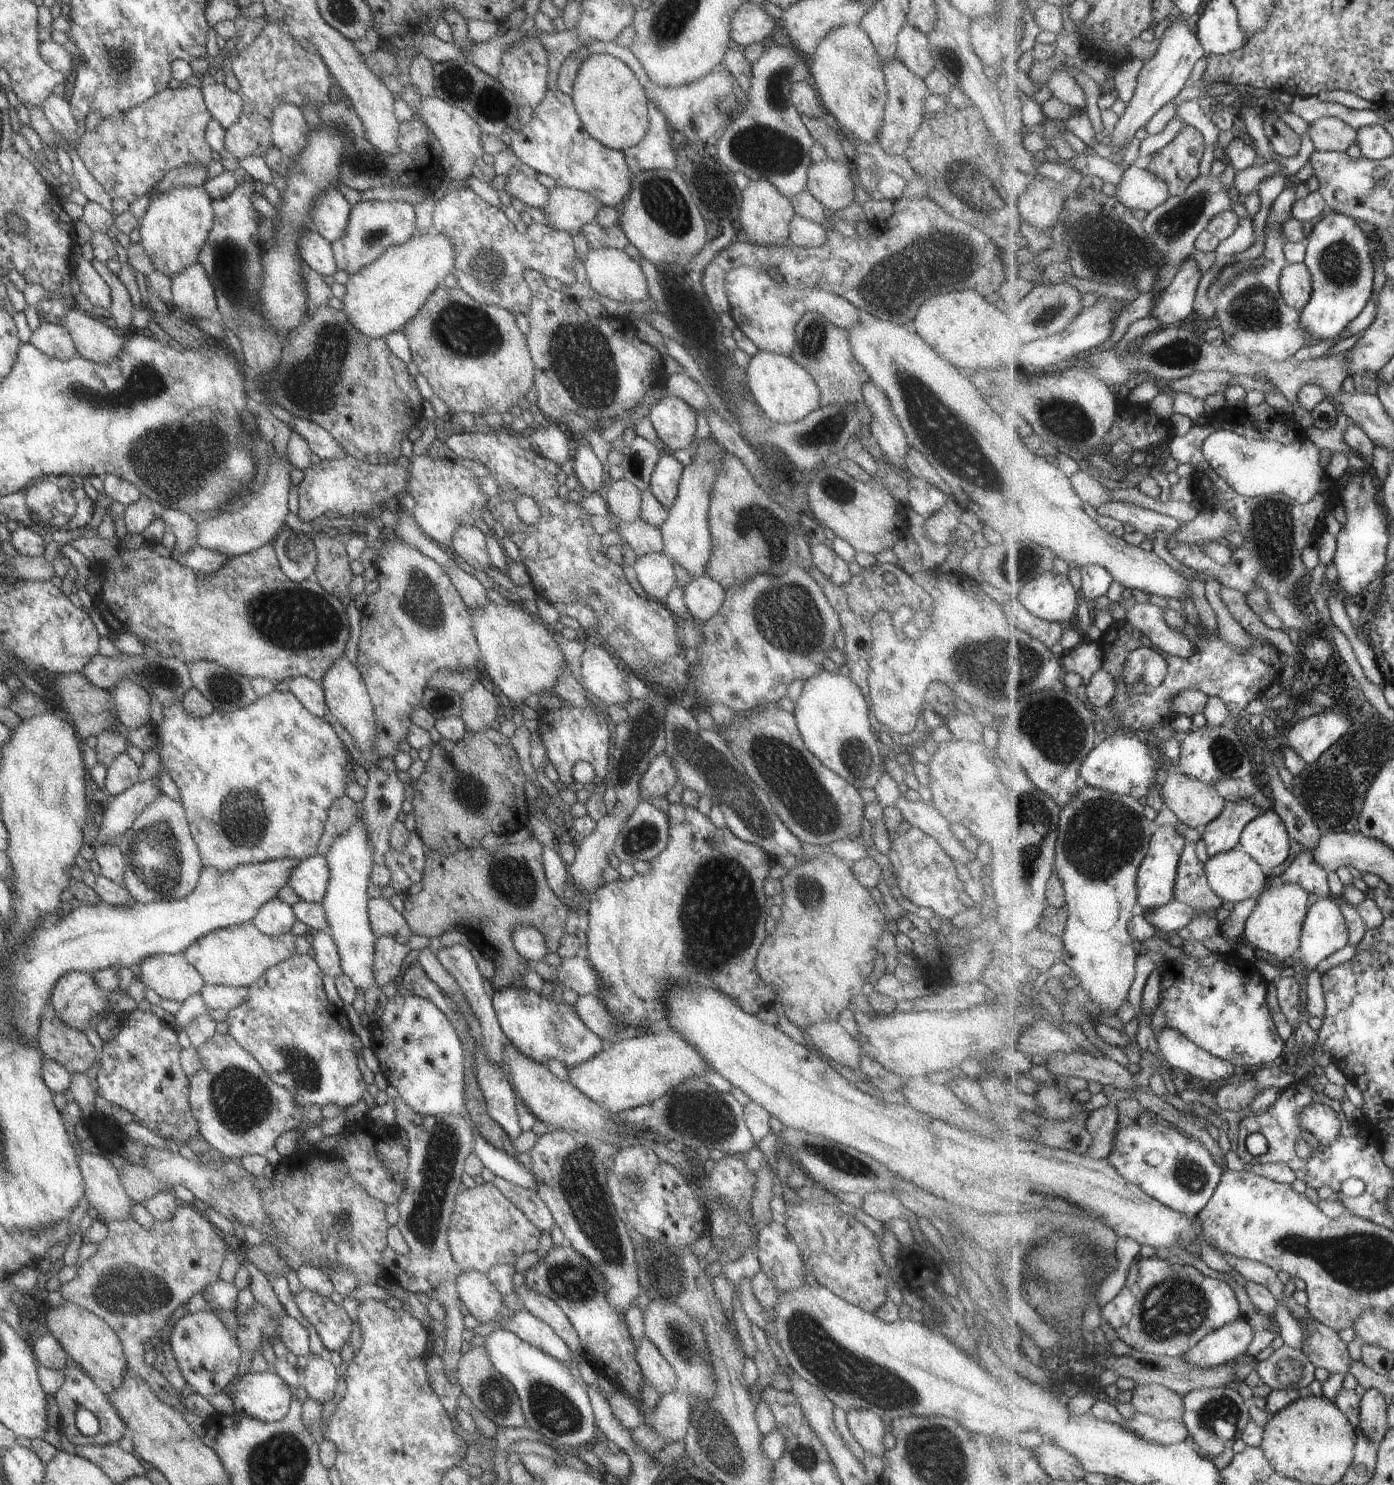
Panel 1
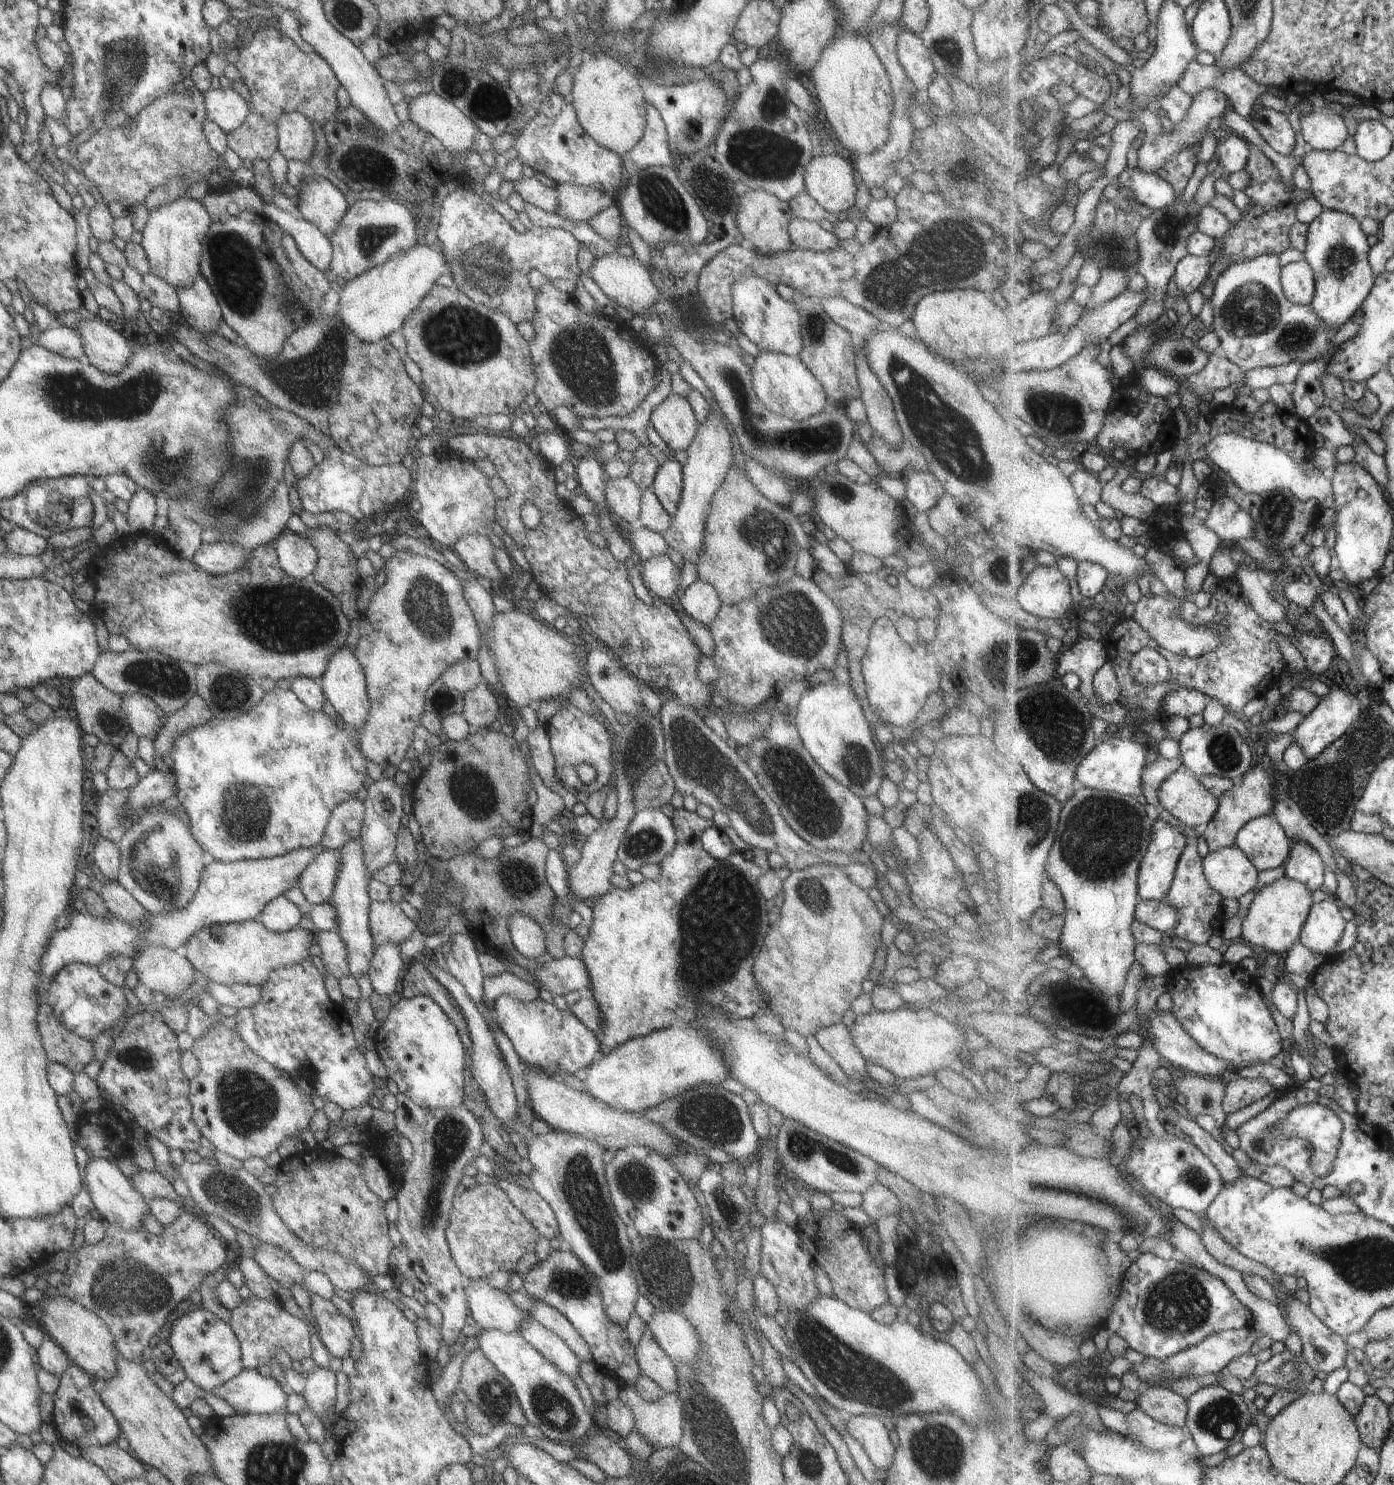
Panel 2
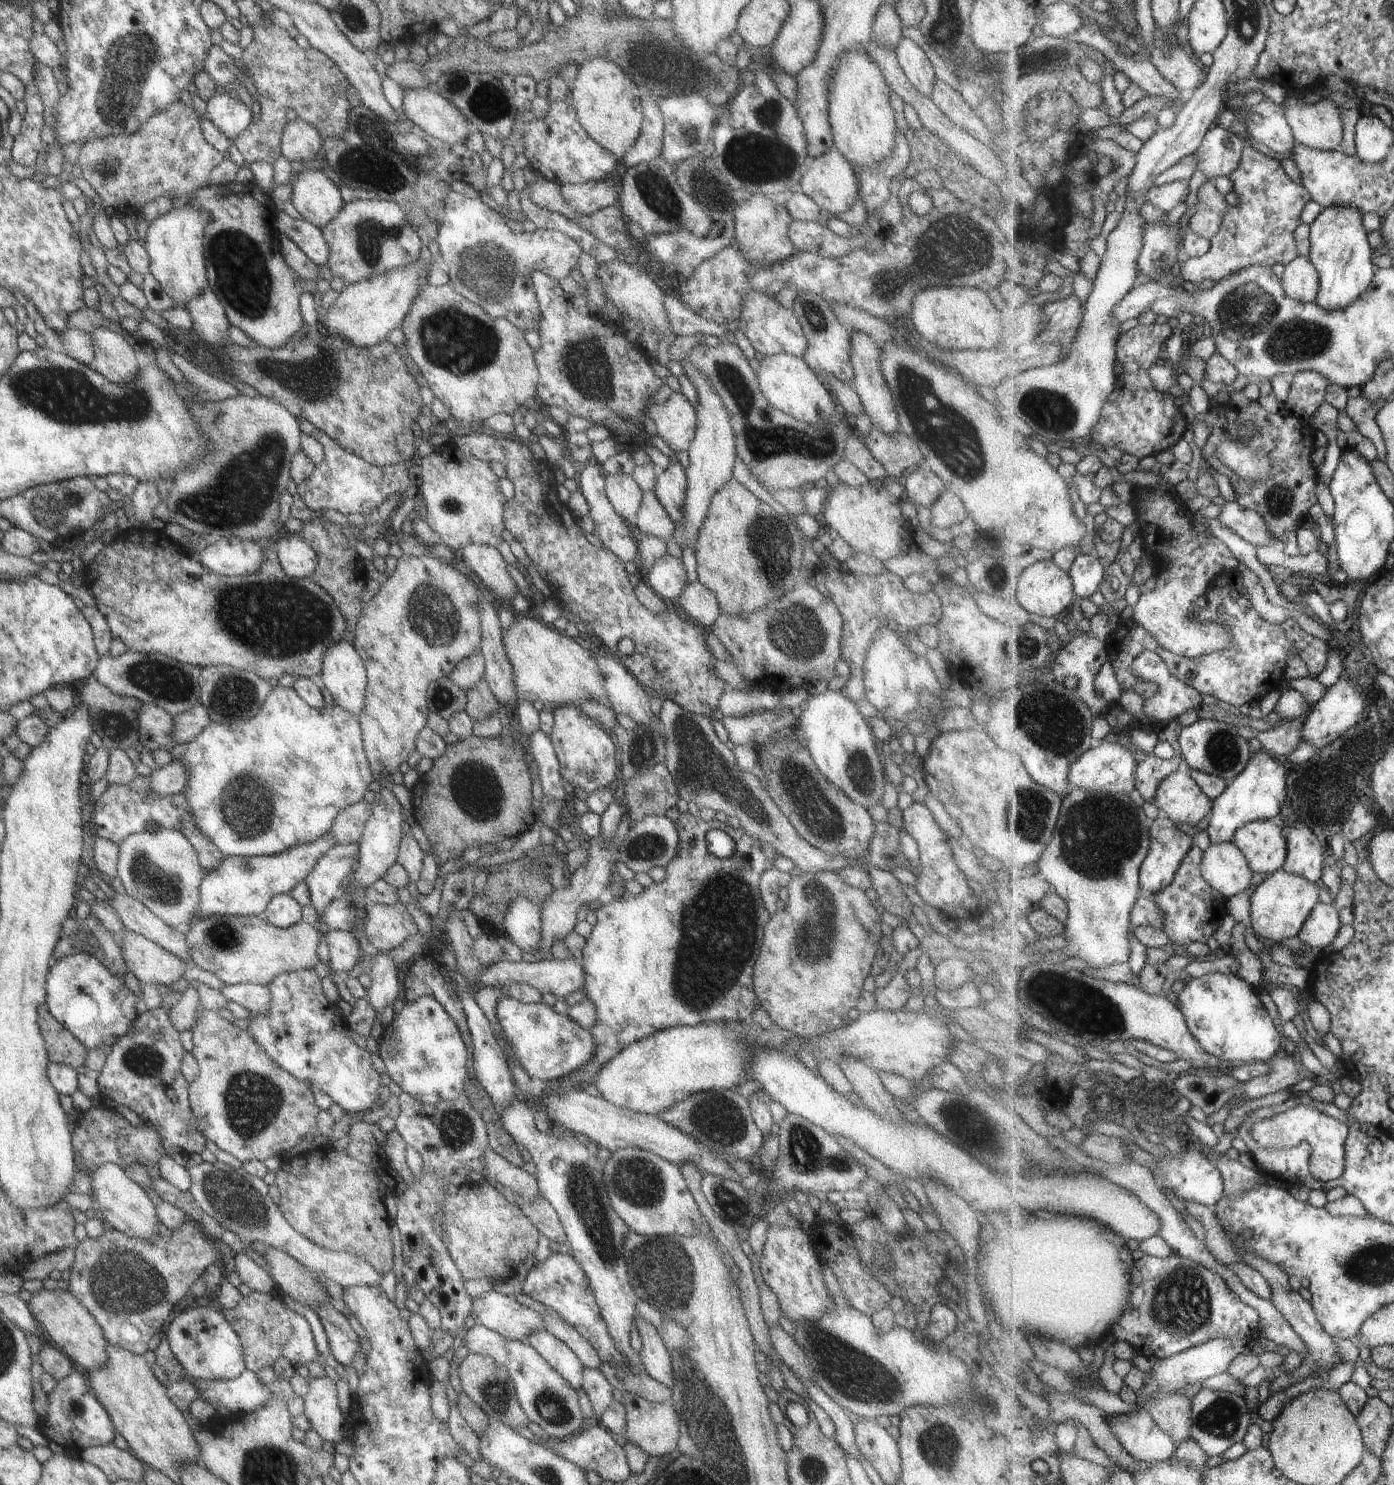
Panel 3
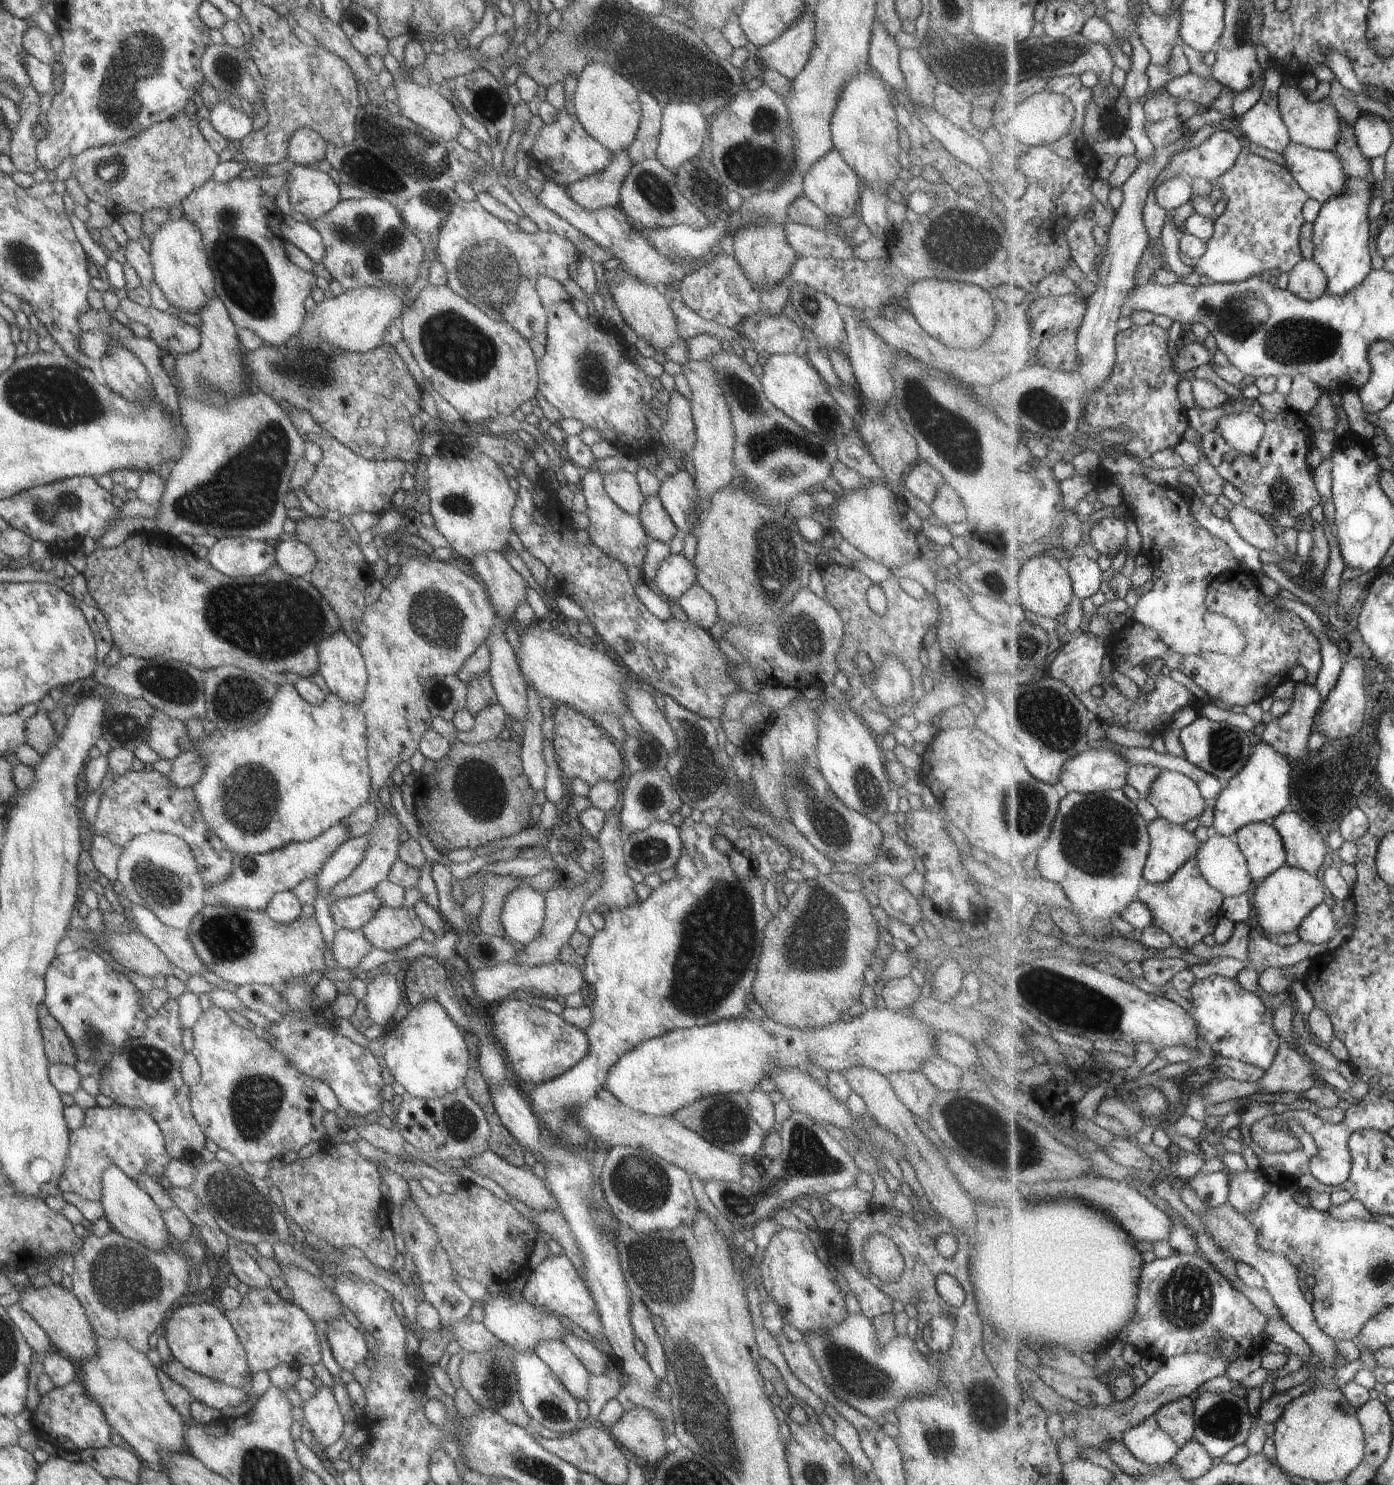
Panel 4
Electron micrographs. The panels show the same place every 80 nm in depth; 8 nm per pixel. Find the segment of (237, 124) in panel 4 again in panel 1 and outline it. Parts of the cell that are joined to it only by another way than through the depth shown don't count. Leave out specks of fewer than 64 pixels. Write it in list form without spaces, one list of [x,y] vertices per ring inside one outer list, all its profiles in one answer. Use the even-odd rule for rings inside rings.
[[[223,83],[201,86],[202,99],[210,114],[224,129],[229,128],[242,111],[242,102],[238,93],[227,89]]]

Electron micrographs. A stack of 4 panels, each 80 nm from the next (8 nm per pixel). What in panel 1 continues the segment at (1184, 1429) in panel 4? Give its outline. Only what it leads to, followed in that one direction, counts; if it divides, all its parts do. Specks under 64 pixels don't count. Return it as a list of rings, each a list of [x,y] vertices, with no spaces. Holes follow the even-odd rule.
[[[1138,1385],[1133,1389],[1132,1403],[1137,1411],[1162,1421],[1182,1421],[1184,1397],[1163,1385]]]

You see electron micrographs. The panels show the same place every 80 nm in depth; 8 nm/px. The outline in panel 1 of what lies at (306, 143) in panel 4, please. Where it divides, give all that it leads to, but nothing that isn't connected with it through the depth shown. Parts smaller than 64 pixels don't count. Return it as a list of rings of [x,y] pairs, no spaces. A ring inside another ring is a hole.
[[[281,103],[270,116],[269,132],[273,146],[284,157],[293,159],[306,145],[310,130],[303,119],[301,108]]]

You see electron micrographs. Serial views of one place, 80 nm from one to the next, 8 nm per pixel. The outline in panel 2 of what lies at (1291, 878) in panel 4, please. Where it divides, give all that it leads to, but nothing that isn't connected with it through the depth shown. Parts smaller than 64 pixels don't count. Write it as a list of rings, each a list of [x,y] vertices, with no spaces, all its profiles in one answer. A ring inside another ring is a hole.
[[[1280,873],[1273,878],[1272,883],[1256,892],[1242,924],[1240,940],[1246,944],[1261,946],[1268,953],[1284,957],[1287,950],[1293,948],[1293,945],[1300,940],[1313,905],[1313,890],[1308,884]]]

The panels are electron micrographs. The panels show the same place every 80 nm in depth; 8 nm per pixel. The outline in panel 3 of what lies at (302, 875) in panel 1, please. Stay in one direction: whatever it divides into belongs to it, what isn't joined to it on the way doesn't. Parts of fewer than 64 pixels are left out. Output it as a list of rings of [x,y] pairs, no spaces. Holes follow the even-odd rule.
[[[357,843],[334,844],[304,878],[310,904],[318,917],[331,900],[342,895],[339,885],[349,876],[357,855]]]

